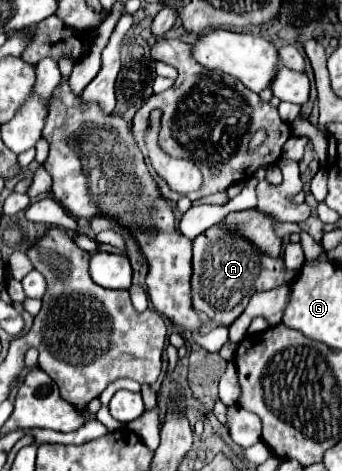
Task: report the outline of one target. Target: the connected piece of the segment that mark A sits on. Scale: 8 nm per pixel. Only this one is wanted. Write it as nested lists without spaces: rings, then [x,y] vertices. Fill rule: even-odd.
[[[214,225],[194,239],[192,267],[194,307],[224,327],[230,327],[240,317],[254,293],[270,291],[284,283],[292,283],[302,271],[302,267],[296,271],[288,271],[282,257],[274,259],[264,255],[246,239],[228,235],[222,225]]]

